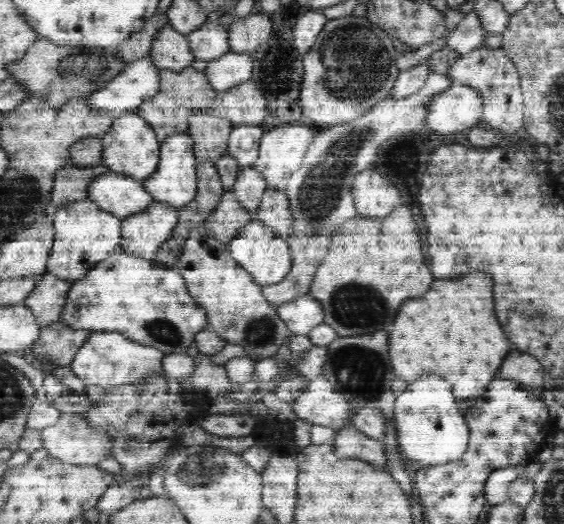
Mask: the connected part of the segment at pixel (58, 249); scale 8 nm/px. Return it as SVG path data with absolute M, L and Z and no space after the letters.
M81 200L61 205L51 212L56 236L48 257L45 273L71 282L81 280L97 263L120 248L122 218L102 210L91 200Z

